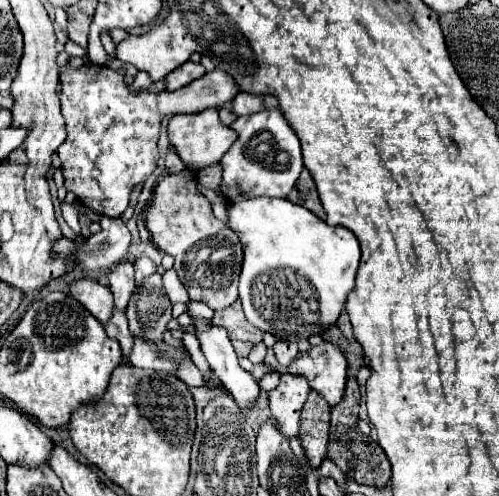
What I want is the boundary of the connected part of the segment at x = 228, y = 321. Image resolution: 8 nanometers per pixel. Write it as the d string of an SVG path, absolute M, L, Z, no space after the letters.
M236 300L232 306L228 306L220 312L214 312L212 324L226 328L230 340L250 340L254 344L262 340L262 332L246 320L240 300Z

